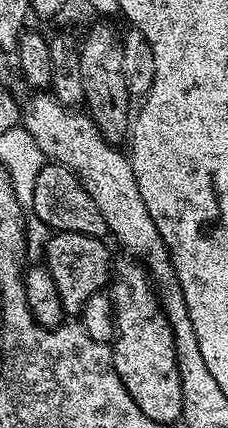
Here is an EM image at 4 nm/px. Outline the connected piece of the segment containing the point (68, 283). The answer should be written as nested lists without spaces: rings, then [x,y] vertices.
[[[56,231],[46,240],[45,265],[53,277],[53,285],[57,285],[57,293],[61,293],[61,305],[64,316],[82,316],[85,301],[93,297],[93,293],[104,290],[113,275],[113,258],[111,251],[103,244],[102,238],[85,233],[69,233]]]

